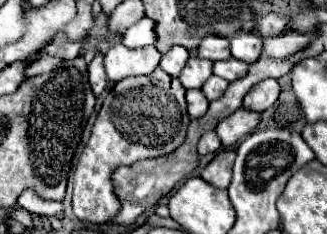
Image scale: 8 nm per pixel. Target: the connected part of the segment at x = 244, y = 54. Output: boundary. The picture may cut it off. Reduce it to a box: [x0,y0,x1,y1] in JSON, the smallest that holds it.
[231,33,263,63]

